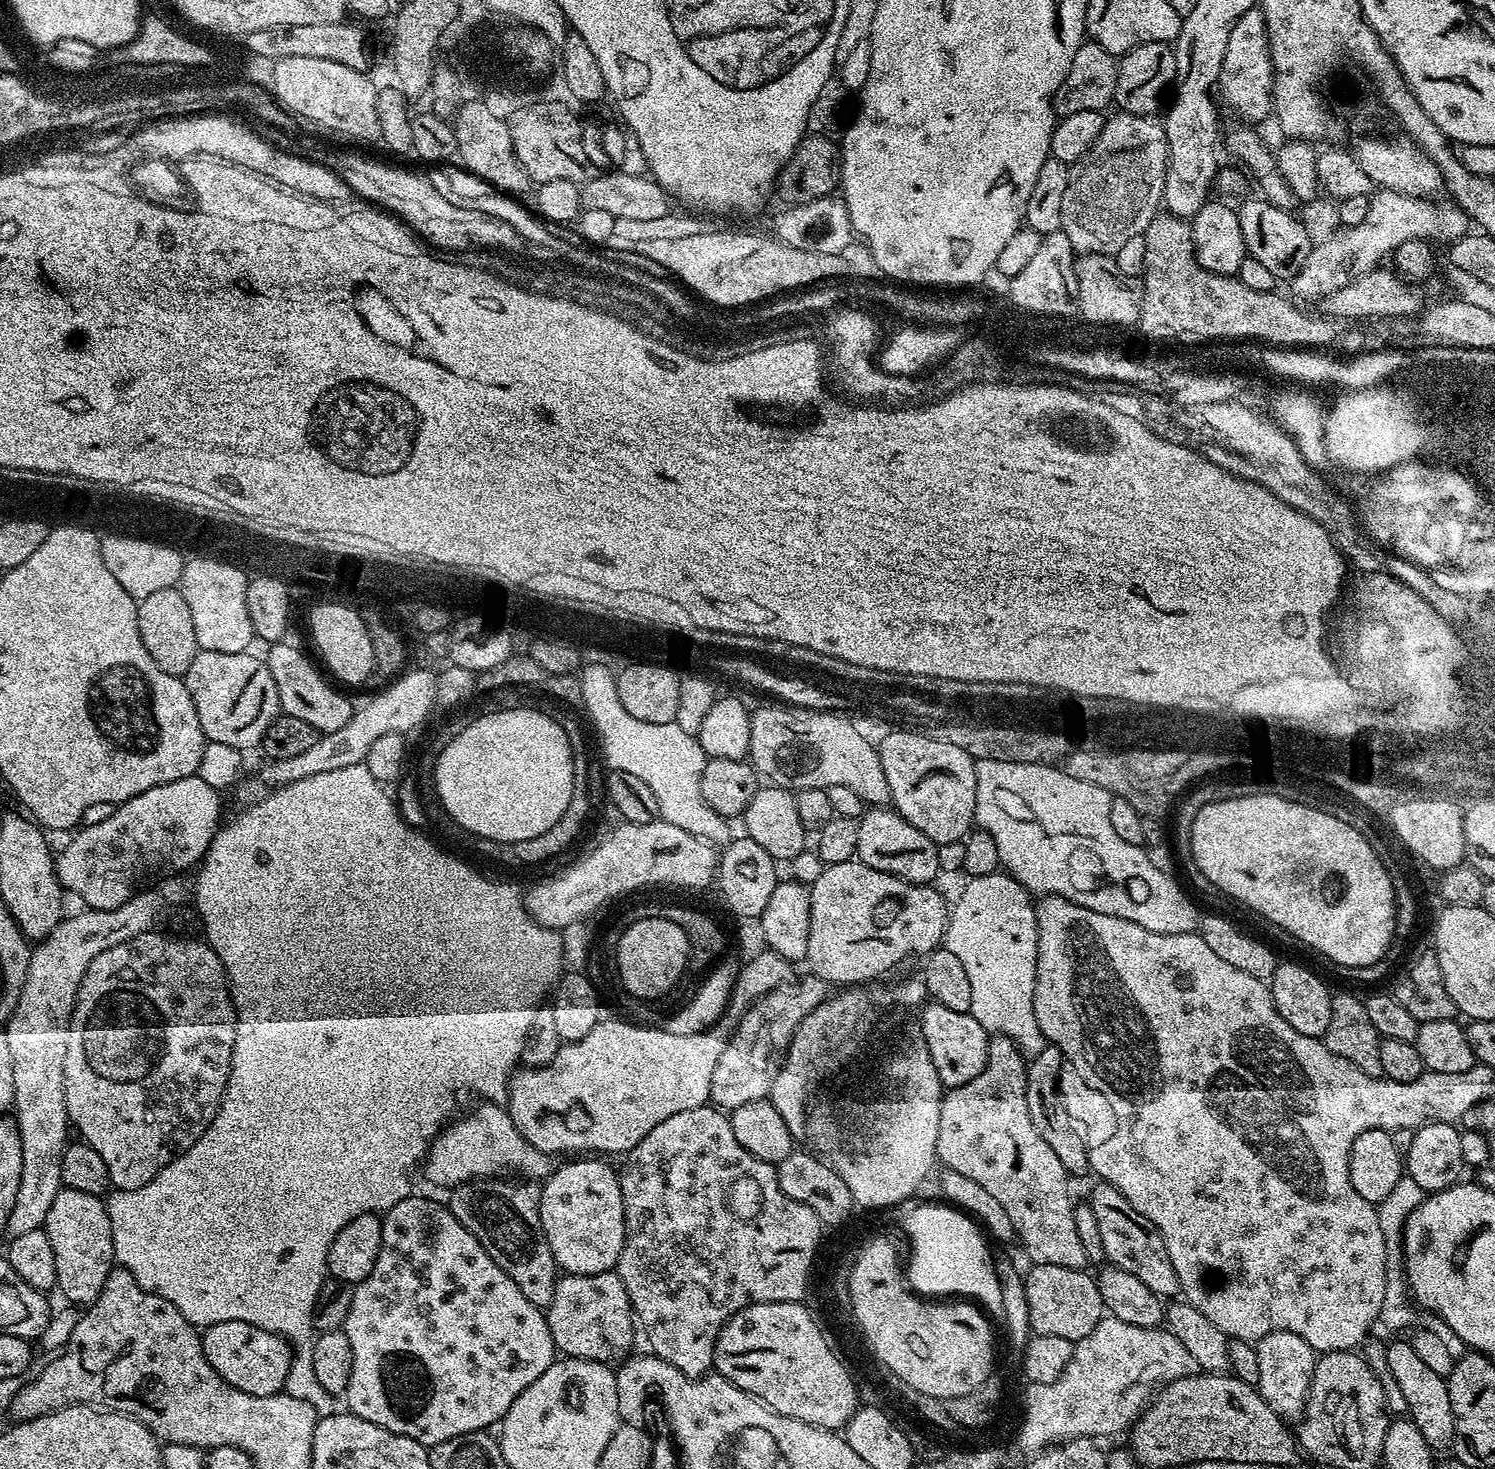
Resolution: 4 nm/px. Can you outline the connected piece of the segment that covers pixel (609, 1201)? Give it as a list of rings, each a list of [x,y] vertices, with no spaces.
[[[572,1158],[569,1164],[564,1164],[555,1169],[547,1180],[543,1181],[540,1190],[540,1221],[542,1222],[542,1230],[546,1242],[550,1246],[550,1250],[556,1259],[557,1269],[563,1270],[570,1276],[585,1276],[586,1274],[602,1274],[603,1272],[611,1272],[616,1267],[618,1258],[624,1249],[624,1203],[622,1202],[622,1190],[620,1189],[620,1177],[617,1169],[611,1168],[604,1158]]]

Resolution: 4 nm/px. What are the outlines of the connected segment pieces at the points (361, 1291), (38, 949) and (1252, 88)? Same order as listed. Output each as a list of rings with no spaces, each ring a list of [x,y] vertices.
[[[410,1194],[402,1202],[395,1204],[389,1212],[382,1216],[382,1246],[378,1250],[378,1258],[374,1262],[374,1270],[370,1270],[368,1277],[352,1289],[350,1314],[346,1318],[343,1331],[350,1338],[350,1350],[354,1350],[354,1370],[350,1374],[348,1391],[346,1393],[347,1411],[354,1413],[358,1418],[366,1418],[366,1422],[374,1422],[374,1426],[382,1426],[394,1434],[402,1434],[406,1438],[414,1438],[414,1442],[431,1446],[438,1442],[446,1442],[450,1438],[458,1438],[462,1434],[482,1432],[491,1429],[491,1424],[503,1421],[510,1410],[514,1398],[530,1386],[551,1366],[557,1355],[556,1343],[552,1340],[548,1317],[518,1286],[514,1286],[514,1278],[486,1254],[486,1250],[454,1218],[454,1214],[443,1203],[436,1200],[427,1200],[424,1196]]]
[[[172,874],[169,880],[161,882],[157,888],[145,887],[137,891],[132,899],[114,910],[80,910],[77,916],[65,915],[56,929],[49,936],[39,941],[31,949],[26,970],[26,982],[22,986],[22,994],[16,1003],[16,1009],[6,1021],[6,1031],[10,1038],[10,1051],[14,1057],[14,1119],[20,1129],[22,1138],[22,1182],[18,1186],[18,1198],[14,1210],[8,1219],[7,1235],[26,1234],[29,1230],[43,1228],[46,1214],[50,1214],[50,1205],[60,1193],[62,1178],[62,1158],[64,1150],[70,1143],[70,1121],[66,1110],[66,1094],[64,1093],[64,1063],[66,1062],[66,1038],[68,1027],[72,1021],[72,1011],[76,1005],[76,995],[82,986],[82,978],[102,950],[110,950],[110,946],[118,946],[122,942],[130,942],[130,938],[138,938],[142,934],[153,931],[156,924],[164,916],[167,908],[176,908],[179,904],[189,903],[190,884],[180,874]]]
[[[1259,7],[1246,10],[1230,30],[1229,41],[1222,62],[1218,81],[1220,96],[1241,116],[1241,121],[1264,120],[1270,116],[1270,85],[1272,83],[1272,59],[1268,53],[1268,35],[1264,14]]]

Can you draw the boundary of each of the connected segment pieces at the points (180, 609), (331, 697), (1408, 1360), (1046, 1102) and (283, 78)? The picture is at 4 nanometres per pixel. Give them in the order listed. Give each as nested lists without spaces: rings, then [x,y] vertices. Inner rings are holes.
[[[179,587],[146,594],[146,598],[137,603],[136,613],[138,634],[150,658],[154,658],[154,662],[158,662],[160,669],[168,676],[184,677],[186,670],[190,670],[190,662],[194,662],[196,653],[201,649],[198,637],[194,634],[194,617],[191,616],[190,606],[186,606],[186,598],[182,598]]]
[[[276,642],[266,655],[266,663],[270,674],[274,678],[274,686],[278,686],[278,698],[280,699],[280,712],[286,716],[302,718],[302,722],[310,722],[322,734],[342,730],[346,722],[350,722],[354,711],[354,704],[351,704],[335,683],[327,684],[324,681],[325,673],[312,665],[308,656],[303,656],[294,645],[289,642]]]
[[[1396,1338],[1393,1344],[1386,1347],[1386,1366],[1390,1366],[1390,1374],[1394,1374],[1394,1382],[1398,1382],[1398,1390],[1406,1398],[1408,1416],[1418,1426],[1422,1438],[1433,1450],[1440,1448],[1451,1449],[1456,1439],[1456,1423],[1454,1422],[1454,1409],[1450,1407],[1450,1394],[1448,1393],[1448,1381],[1443,1376],[1434,1374],[1418,1353],[1414,1346],[1404,1338]]]
[[[1046,1046],[1042,1054],[1031,1057],[1026,1064],[1026,1106],[1030,1109],[1030,1122],[1034,1122],[1034,1130],[1044,1139],[1050,1150],[1062,1161],[1069,1177],[1089,1175],[1087,1144],[1078,1134],[1069,1114],[1063,1109],[1060,1100],[1060,1071],[1066,1063],[1064,1056],[1055,1046]]]
[[[282,58],[271,68],[271,91],[292,116],[310,118],[321,129],[329,128],[352,140],[380,140],[377,89],[365,73],[342,66],[342,62],[326,62],[326,58]]]

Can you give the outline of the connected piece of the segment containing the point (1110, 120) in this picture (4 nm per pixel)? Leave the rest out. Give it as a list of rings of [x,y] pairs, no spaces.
[[[1119,110],[1113,113],[1113,116],[1109,115],[1105,119],[1102,134],[1098,134],[1094,146],[1068,170],[1060,231],[1070,238],[1070,246],[1074,246],[1081,256],[1102,254],[1105,258],[1115,257],[1117,250],[1128,239],[1143,236],[1146,226],[1150,226],[1162,208],[1167,164],[1167,140],[1163,123],[1152,116],[1139,116]]]

